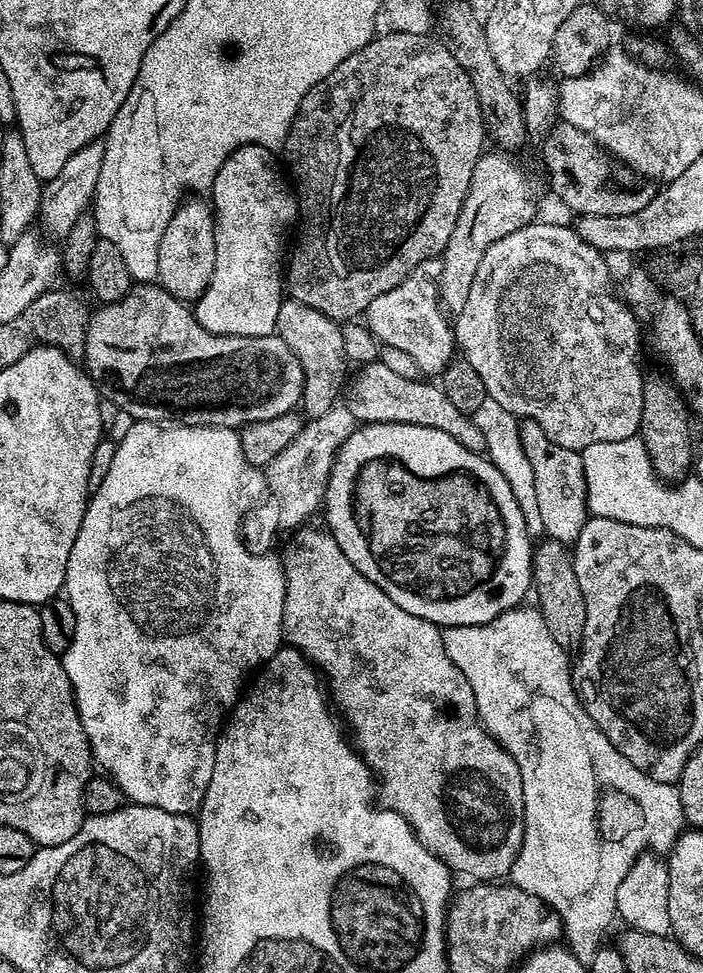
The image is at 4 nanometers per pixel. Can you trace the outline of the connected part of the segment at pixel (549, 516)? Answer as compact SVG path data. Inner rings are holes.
M575 448L547 449L548 457L539 463L540 488L544 488L544 512L540 515L539 542L554 542L558 550L570 557L575 555L584 532L596 517L588 498L587 482L581 471L581 453Z

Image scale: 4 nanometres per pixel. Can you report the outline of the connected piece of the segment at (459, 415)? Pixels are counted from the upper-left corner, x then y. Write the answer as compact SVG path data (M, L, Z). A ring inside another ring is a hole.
M373 360L357 374L349 392L347 389L344 404L349 408L349 415L356 418L436 424L462 439L471 449L480 451L483 446L481 435L477 435L472 420L461 412L451 396L439 385L431 387L420 383L419 379L404 378L385 363Z

